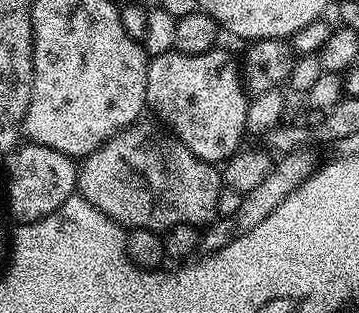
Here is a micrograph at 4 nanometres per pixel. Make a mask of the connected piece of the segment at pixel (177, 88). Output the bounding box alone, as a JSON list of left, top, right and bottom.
[146,46,250,165]

